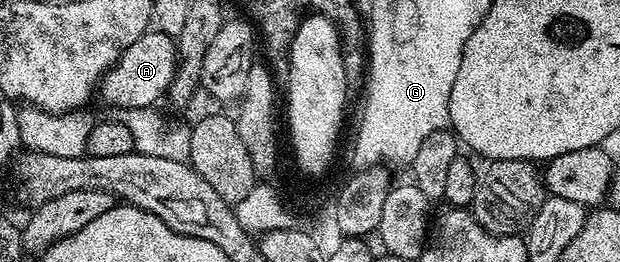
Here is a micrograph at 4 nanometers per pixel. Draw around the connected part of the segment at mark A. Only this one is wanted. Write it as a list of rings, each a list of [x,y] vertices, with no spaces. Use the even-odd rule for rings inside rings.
[[[150,30],[144,32],[135,42],[131,42],[131,46],[127,46],[127,50],[123,50],[123,54],[113,63],[113,67],[102,76],[99,85],[99,96],[102,96],[107,103],[114,104],[117,110],[156,105],[158,103],[157,99],[168,93],[173,76],[176,73],[177,45],[174,37],[165,32]]]

